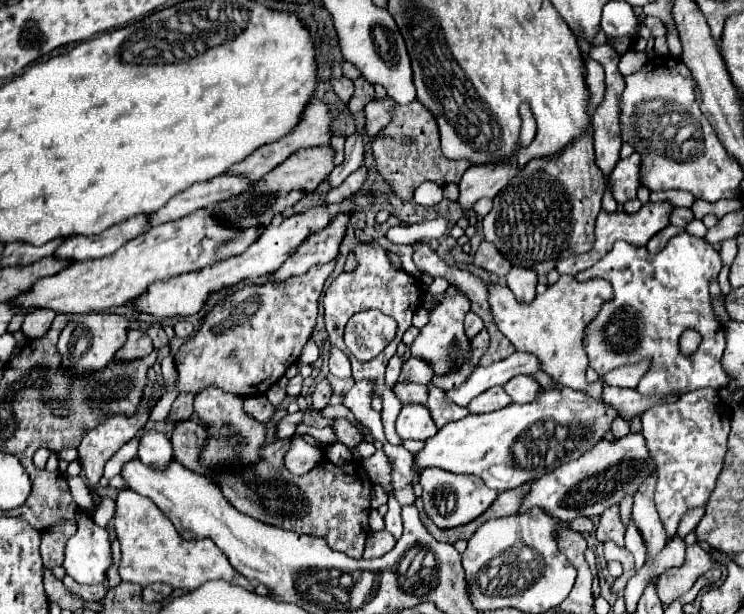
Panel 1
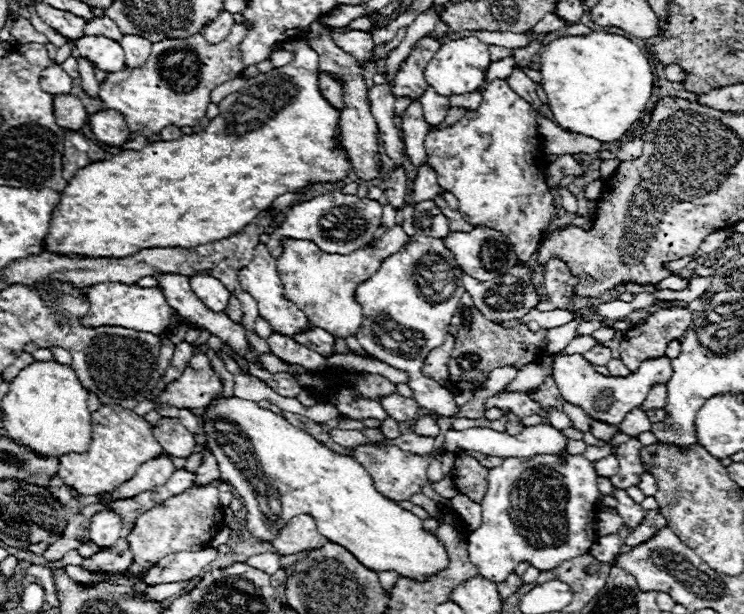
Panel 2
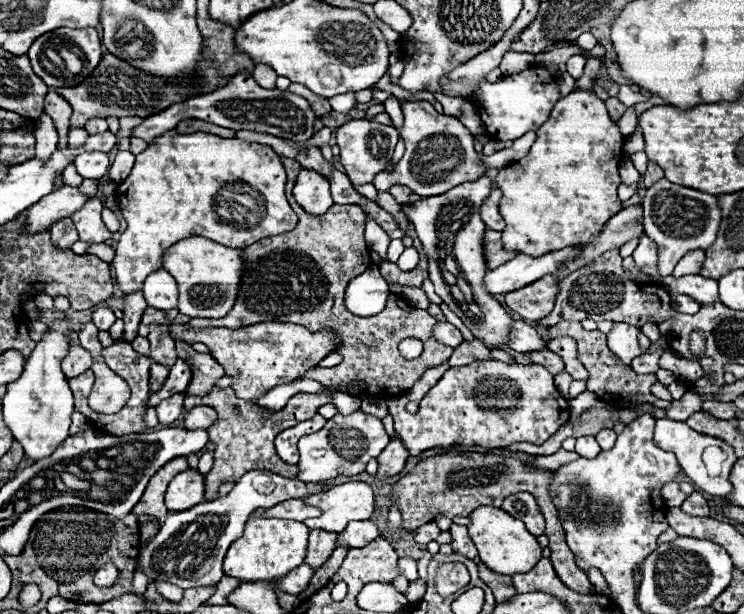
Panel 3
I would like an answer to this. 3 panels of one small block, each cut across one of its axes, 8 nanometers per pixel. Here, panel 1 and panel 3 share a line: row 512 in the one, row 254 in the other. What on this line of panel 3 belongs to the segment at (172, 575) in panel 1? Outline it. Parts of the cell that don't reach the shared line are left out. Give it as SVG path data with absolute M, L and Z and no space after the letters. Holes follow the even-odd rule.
M174 130L148 140L148 148L136 156L130 176L118 184L118 202L128 228L120 236L116 256L112 260L116 284L124 294L142 290L146 276L162 268L164 250L190 236L204 236L230 248L244 248L262 238L294 230L298 216L286 200L284 186L286 170L280 156L266 144L220 138L206 132L176 134Z

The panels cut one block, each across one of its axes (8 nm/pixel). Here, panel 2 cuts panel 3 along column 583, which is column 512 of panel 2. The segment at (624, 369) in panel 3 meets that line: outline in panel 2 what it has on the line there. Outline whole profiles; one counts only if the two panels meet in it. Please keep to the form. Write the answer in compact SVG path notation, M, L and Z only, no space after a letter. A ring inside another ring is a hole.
M464 294L462 300L460 300L460 306L458 306L458 312L452 318L448 332L456 338L456 346L454 346L452 356L448 360L450 380L460 390L474 390L474 386L482 384L494 368L510 366L510 364L516 364L520 368L524 364L536 362L542 356L540 354L542 352L540 342L542 342L546 330L532 332L525 324L514 328L504 328L504 326L484 318L472 306L472 298L468 294ZM502 356L506 356L506 358L502 358Z

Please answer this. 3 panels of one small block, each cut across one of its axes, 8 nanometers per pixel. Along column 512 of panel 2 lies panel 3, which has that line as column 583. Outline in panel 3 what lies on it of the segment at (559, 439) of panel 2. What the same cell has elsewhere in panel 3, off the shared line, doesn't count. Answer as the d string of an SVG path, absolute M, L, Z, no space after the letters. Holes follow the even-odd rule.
M594 436L576 438L576 454L580 454L582 458L594 458L596 454L600 454L600 446Z

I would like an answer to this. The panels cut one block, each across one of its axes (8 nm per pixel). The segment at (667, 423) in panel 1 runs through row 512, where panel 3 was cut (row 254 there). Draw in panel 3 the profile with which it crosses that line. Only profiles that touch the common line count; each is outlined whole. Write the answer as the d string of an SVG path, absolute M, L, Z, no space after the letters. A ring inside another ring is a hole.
M660 178L654 186L646 188L642 198L644 208L644 234L658 244L658 272L670 276L680 258L690 250L706 250L716 240L716 230L720 224L720 208L716 198L694 188L678 186Z

